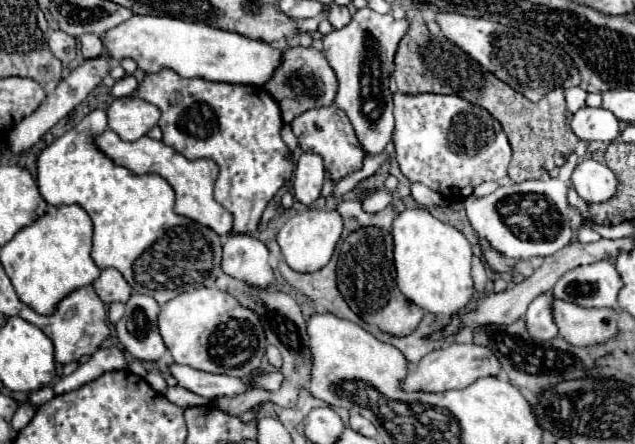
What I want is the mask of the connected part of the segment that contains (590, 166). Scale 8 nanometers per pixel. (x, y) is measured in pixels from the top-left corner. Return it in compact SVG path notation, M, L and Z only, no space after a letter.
M587 158L581 160L573 170L571 186L589 204L607 202L617 190L617 178L605 164Z

